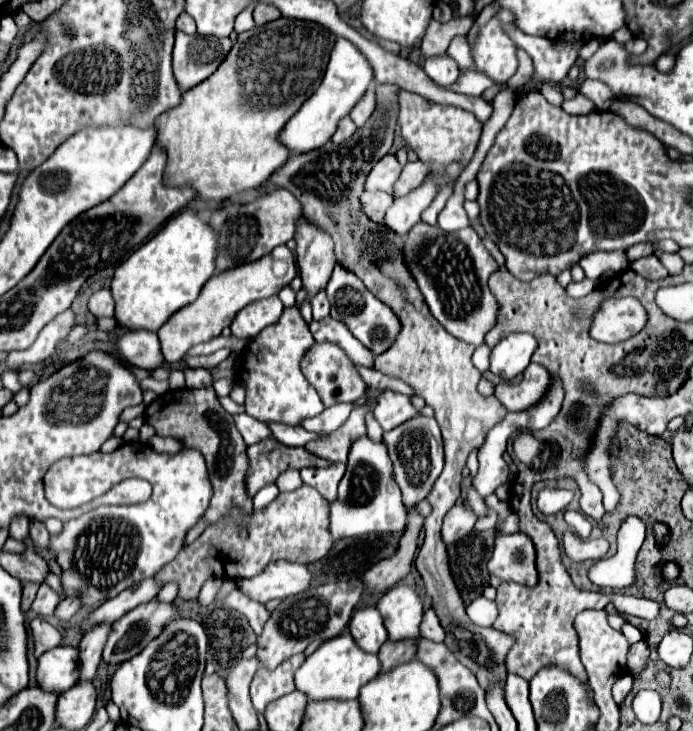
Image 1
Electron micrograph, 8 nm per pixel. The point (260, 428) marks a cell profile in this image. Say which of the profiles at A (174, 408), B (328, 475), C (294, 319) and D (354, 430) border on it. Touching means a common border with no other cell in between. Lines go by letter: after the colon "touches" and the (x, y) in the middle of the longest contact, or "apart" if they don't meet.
A: touches (238, 430)
B: apart
C: touches (256, 419)
D: apart

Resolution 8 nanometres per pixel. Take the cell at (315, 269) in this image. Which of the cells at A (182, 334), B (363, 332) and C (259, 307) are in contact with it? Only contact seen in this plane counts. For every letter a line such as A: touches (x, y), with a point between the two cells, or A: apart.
A: touches (296, 263)
B: touches (330, 275)
C: apart

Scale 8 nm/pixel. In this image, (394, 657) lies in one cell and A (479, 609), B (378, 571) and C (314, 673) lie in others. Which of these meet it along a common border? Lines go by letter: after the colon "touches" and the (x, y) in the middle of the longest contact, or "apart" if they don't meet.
A: apart
B: apart
C: touches (379, 662)

